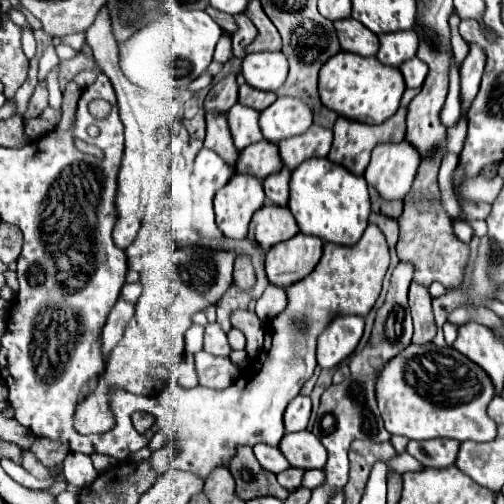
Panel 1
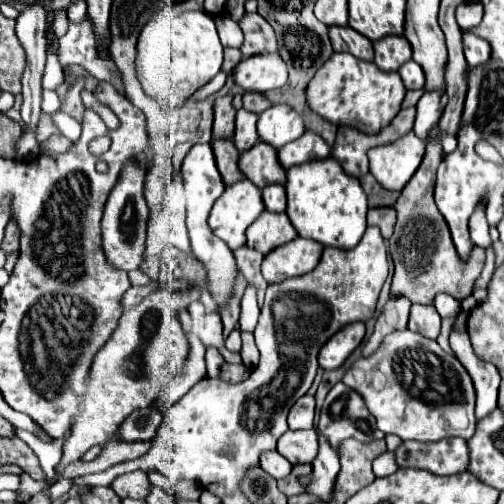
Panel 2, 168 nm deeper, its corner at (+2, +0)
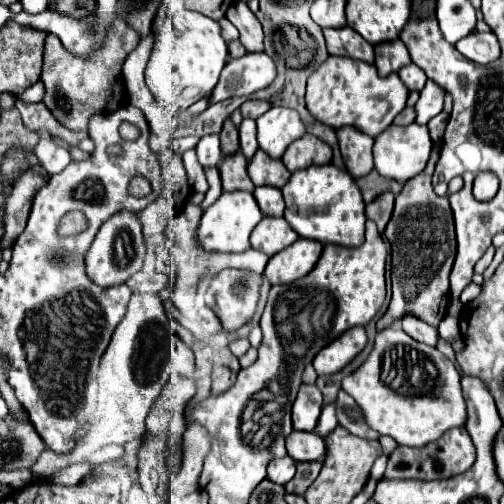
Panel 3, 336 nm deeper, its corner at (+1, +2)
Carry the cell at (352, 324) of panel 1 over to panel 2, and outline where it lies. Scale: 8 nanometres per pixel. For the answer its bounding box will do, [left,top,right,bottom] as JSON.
[318,322,364,370]

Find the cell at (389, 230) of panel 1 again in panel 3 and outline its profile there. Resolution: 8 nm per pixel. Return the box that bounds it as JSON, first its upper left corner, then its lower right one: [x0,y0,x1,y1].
[365,192,395,234]

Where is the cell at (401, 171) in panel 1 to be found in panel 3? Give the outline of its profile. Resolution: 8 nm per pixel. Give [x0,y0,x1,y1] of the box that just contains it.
[373,124,431,182]

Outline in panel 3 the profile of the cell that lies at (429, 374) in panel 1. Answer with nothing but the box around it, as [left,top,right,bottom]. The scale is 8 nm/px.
[343,326,467,446]

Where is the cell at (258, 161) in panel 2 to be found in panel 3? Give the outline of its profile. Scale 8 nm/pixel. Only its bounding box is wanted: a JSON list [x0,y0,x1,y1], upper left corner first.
[249,150,291,188]

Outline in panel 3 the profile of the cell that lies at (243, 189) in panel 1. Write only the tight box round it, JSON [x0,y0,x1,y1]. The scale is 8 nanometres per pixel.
[197,192,263,252]

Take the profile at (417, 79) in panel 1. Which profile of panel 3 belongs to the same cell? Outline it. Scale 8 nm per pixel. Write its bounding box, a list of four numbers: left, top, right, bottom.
[397,64,427,92]

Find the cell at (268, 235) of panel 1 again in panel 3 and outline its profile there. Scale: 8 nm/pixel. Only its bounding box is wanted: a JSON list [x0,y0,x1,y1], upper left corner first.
[251,216,299,256]

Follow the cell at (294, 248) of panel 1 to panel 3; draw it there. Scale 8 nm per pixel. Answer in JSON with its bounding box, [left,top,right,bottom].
[263,238,323,284]

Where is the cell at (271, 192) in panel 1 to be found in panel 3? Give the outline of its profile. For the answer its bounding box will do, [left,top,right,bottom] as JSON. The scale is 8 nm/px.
[253,186,285,218]

